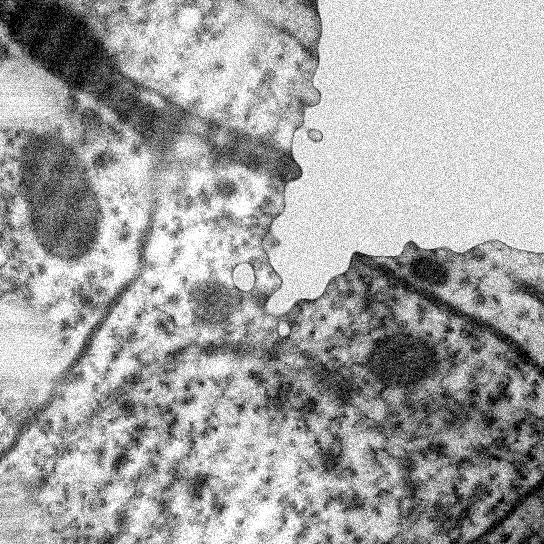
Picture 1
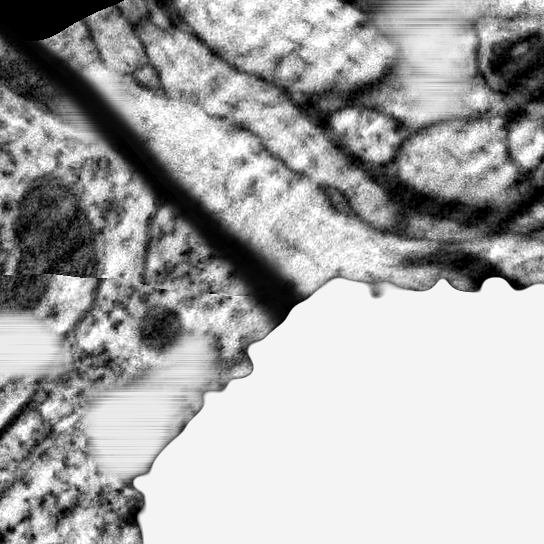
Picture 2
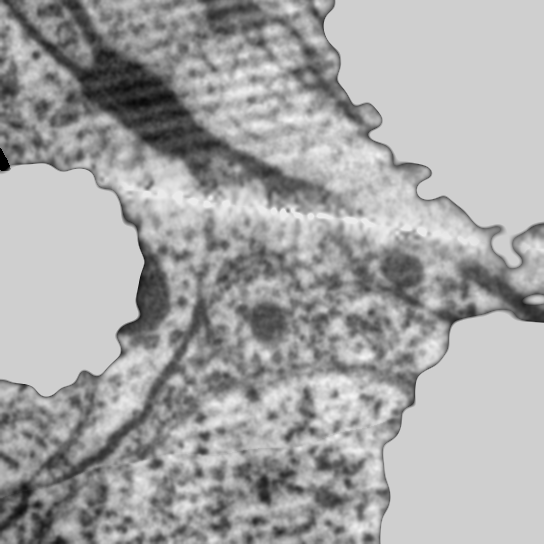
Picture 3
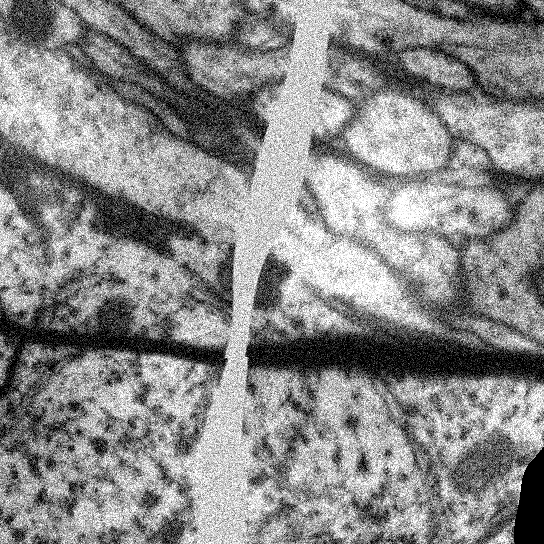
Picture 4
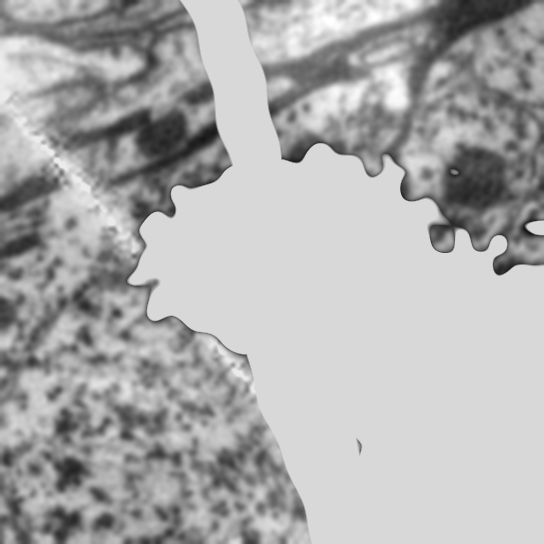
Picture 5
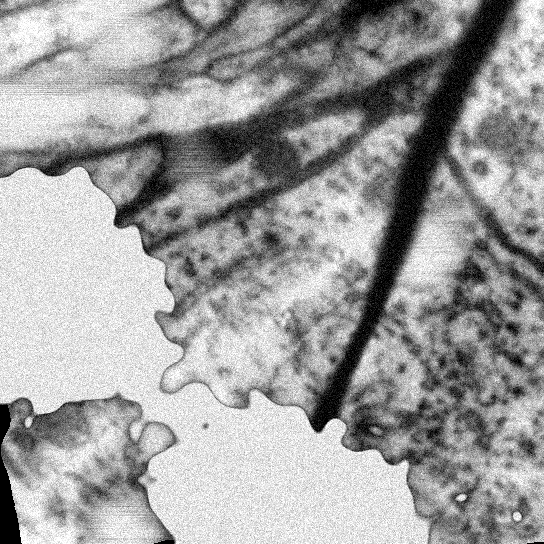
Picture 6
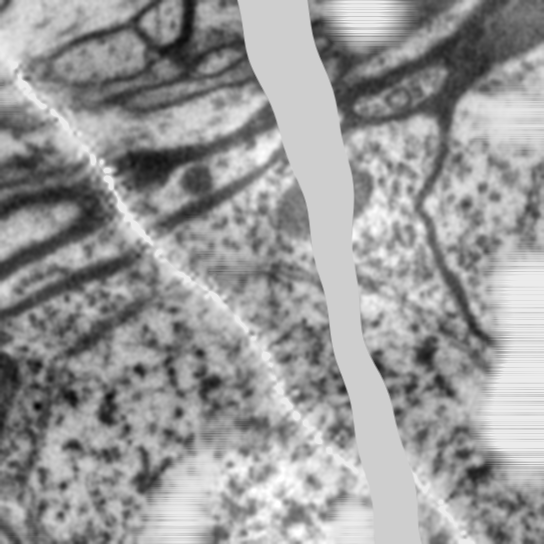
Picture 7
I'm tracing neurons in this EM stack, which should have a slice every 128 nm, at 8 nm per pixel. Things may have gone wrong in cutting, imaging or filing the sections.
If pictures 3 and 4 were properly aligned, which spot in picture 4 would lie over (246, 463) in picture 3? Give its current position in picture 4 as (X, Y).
(154, 427)

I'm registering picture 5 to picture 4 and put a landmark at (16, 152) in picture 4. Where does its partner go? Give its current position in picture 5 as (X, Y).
(441, 15)

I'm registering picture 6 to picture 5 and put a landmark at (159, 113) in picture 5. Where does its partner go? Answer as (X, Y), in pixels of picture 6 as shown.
(260, 147)

